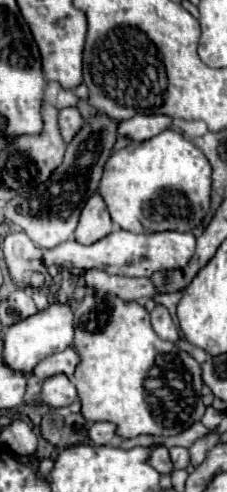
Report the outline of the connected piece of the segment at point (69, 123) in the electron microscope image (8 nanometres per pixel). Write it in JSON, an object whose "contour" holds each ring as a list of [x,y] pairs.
{"contour":[[[68,107],[68,109],[60,111],[60,115],[58,115],[58,127],[60,127],[60,135],[62,135],[64,143],[72,141],[72,137],[78,133],[78,129],[82,127],[82,123],[84,123],[84,119],[78,113],[76,107]]]}

